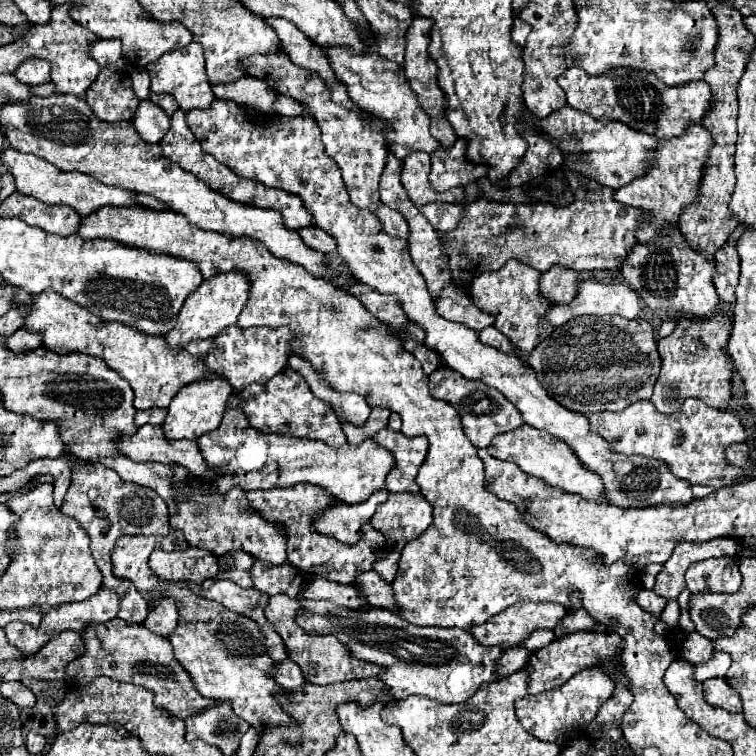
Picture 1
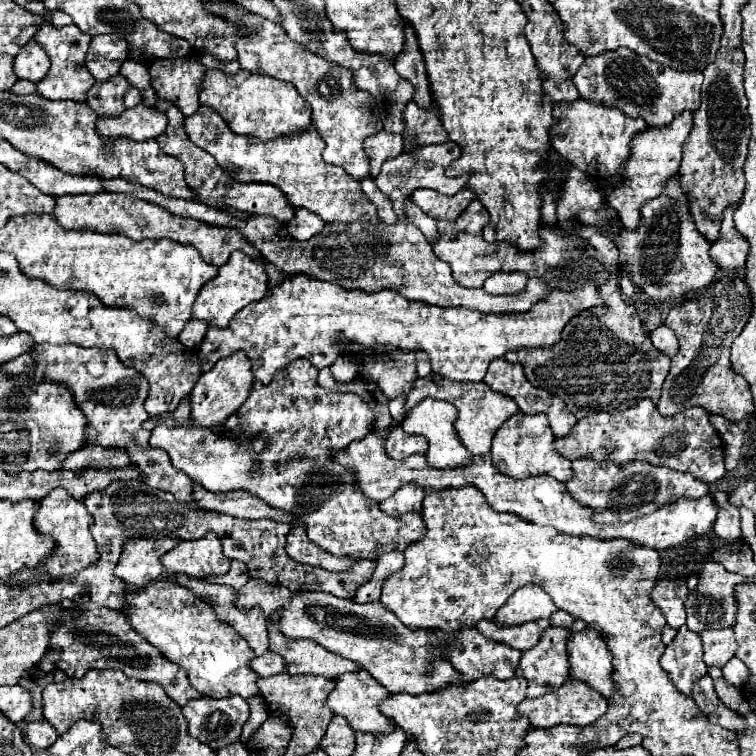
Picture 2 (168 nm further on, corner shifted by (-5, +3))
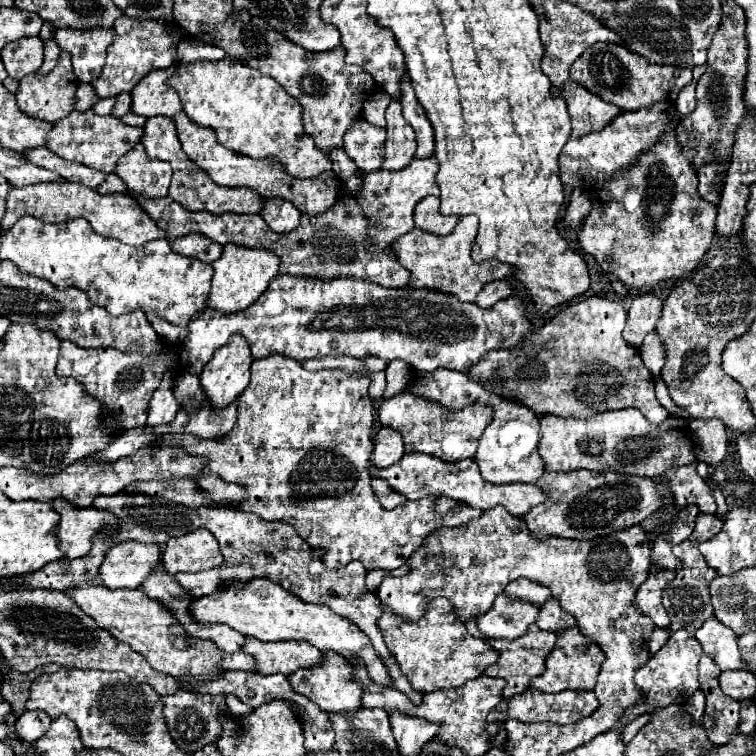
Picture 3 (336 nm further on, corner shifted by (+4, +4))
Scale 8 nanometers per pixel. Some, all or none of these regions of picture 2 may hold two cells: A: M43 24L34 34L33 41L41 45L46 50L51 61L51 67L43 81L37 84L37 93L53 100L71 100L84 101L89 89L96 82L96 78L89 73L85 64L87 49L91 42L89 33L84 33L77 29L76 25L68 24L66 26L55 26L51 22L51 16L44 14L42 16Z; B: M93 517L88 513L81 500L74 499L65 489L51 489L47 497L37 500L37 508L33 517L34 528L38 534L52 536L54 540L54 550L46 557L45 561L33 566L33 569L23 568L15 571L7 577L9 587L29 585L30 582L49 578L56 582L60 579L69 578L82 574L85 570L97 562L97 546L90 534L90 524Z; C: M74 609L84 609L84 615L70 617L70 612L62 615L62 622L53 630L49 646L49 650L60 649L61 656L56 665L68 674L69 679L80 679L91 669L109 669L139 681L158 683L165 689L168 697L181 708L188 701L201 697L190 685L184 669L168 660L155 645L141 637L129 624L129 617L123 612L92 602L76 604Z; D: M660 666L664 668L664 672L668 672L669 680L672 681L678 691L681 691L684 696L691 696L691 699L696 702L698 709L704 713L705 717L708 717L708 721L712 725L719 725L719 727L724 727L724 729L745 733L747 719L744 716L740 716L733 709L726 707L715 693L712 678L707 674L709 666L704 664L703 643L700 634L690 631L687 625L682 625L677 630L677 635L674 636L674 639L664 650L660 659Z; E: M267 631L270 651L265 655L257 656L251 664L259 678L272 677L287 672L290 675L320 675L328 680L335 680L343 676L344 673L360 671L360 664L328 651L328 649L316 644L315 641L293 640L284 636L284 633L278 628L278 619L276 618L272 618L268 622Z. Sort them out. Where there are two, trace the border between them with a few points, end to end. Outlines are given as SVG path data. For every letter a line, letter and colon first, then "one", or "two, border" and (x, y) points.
A: one
B: one
C: one
D: two, border (706, 674), (694, 683), (691, 688), (691, 695)
E: two, border (270, 651), (282, 658), (287, 667), (287, 672)

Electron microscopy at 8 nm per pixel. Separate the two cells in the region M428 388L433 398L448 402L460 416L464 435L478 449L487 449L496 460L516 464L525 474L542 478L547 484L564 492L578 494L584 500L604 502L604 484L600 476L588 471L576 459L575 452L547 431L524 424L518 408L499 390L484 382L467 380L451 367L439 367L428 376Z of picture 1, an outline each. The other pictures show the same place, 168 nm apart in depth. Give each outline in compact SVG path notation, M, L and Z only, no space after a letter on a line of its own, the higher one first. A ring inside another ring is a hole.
M439 367L428 376L428 388L433 398L448 402L460 416L464 435L478 449L486 449L491 439L504 432L523 426L524 421L518 408L509 402L499 390L487 386L484 382L467 380L451 367Z
M524 424L515 427L515 430L495 436L486 449L496 460L516 464L516 467L523 470L525 474L542 478L547 484L563 489L564 492L578 494L578 496L584 497L584 500L597 503L605 501L604 484L600 480L600 476L586 470L576 459L575 452L571 451L571 447L568 447L563 441L555 439L555 436L547 431Z

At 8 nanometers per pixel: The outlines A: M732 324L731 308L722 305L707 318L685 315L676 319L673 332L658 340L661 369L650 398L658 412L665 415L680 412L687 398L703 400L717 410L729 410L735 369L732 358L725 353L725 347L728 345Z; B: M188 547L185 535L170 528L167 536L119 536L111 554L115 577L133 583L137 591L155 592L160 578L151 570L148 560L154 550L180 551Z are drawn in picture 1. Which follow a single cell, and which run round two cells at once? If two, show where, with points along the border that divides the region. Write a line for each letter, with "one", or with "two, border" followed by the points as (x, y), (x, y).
A: one
B: one

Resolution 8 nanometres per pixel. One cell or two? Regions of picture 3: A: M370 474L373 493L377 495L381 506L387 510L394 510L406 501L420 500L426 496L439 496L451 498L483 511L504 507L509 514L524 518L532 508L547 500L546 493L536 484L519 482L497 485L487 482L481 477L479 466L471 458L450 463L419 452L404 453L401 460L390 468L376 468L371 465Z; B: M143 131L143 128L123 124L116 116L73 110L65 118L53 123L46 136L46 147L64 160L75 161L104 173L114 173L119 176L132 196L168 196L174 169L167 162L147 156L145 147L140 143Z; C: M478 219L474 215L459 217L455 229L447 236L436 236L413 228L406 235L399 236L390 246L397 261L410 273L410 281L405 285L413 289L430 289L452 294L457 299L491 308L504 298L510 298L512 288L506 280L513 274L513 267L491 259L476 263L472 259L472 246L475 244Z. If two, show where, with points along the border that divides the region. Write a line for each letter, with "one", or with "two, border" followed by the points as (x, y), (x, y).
A: two, border (372, 478), (383, 478), (407, 500)
B: two, border (139, 143), (129, 149), (118, 160), (114, 173)
C: two, border (505, 279), (495, 279), (487, 283), (476, 294), (474, 302)

